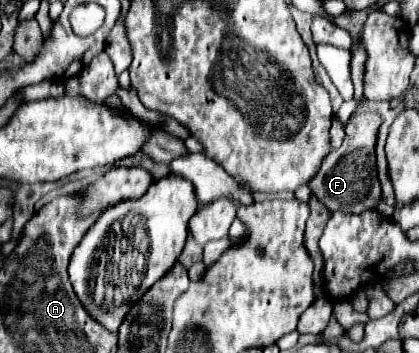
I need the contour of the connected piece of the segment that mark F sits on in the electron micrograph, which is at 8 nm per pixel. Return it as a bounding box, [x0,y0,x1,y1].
[308,113,382,213]

